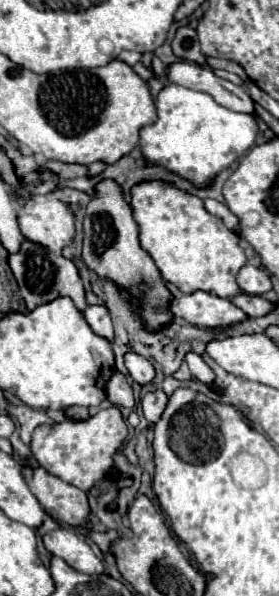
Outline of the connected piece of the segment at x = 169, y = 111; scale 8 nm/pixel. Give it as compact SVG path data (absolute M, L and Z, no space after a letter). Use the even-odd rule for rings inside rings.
M171 83L161 89L155 105L159 119L151 127L143 127L139 135L141 157L147 165L161 165L195 187L211 185L219 171L233 165L255 143L255 117L217 105L207 93Z

